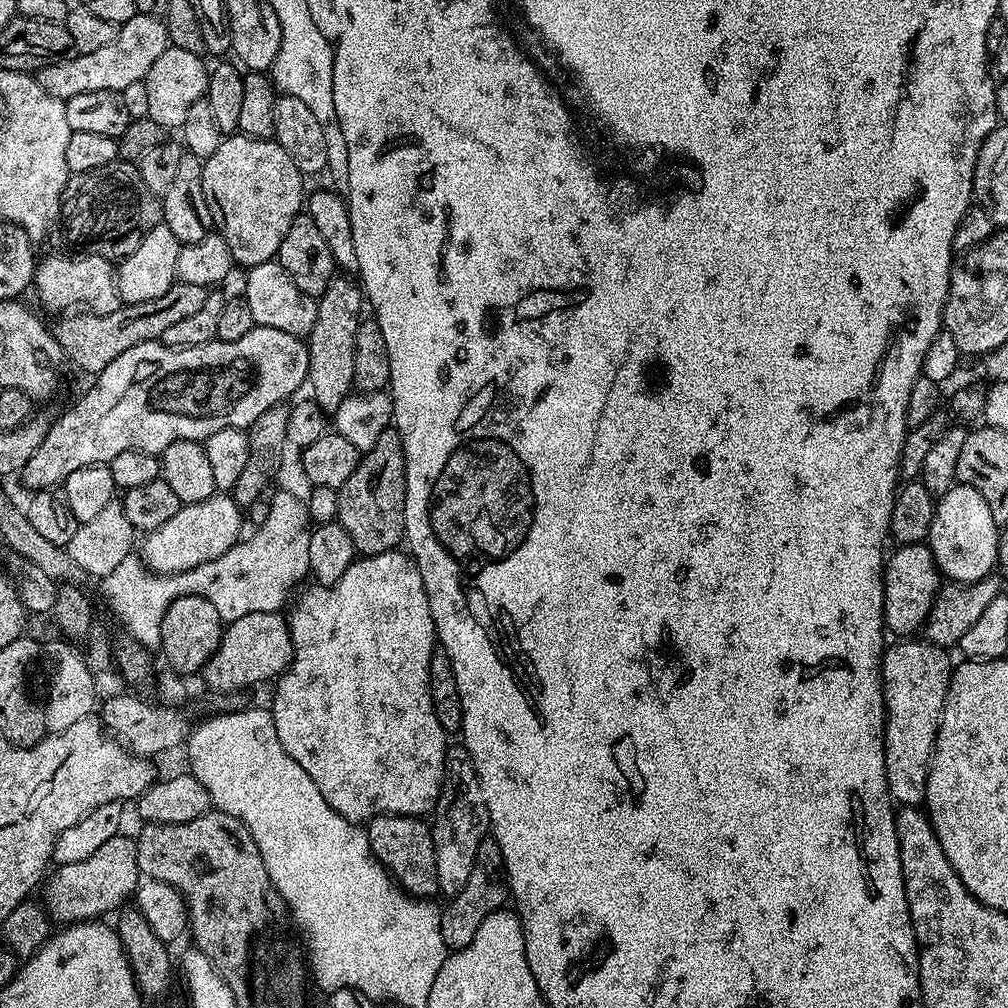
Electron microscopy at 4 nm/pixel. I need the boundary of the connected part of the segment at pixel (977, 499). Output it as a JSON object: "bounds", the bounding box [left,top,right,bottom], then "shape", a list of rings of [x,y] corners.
{"bounds":[926,482,1000,584],"shape":[[[959,482],[935,501],[926,543],[941,573],[958,584],[973,584],[993,575],[998,564],[1000,532],[994,522],[994,514],[990,514],[990,506],[986,506],[986,498],[982,498],[978,490]]]}

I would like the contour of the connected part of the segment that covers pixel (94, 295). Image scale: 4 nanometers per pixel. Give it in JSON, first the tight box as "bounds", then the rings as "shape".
{"bounds":[34,254,122,314],"shape":[[[71,254],[72,256],[48,256],[36,265],[34,273],[34,292],[52,312],[64,314],[69,310],[86,306],[87,311],[102,314],[114,314],[122,307],[122,301],[116,285],[116,268],[113,261],[98,254]]]}

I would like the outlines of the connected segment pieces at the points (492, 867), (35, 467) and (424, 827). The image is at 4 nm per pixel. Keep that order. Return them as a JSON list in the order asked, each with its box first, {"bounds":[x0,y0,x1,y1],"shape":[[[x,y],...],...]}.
[{"bounds":[440,838,509,950],"shape":[[[486,838],[478,846],[478,854],[474,854],[474,870],[470,870],[470,878],[467,880],[466,886],[462,886],[462,890],[458,890],[458,894],[447,901],[448,905],[443,905],[440,913],[440,929],[445,949],[455,950],[470,946],[470,941],[473,940],[475,932],[478,931],[478,926],[482,926],[482,918],[501,911],[509,903],[509,900],[508,877],[504,874],[502,850],[498,850],[496,840]]]},{"bounds":[22,326,308,490],"shape":[[[254,326],[246,334],[242,334],[242,338],[238,338],[234,342],[226,342],[225,340],[211,340],[208,344],[202,346],[190,346],[189,348],[171,348],[166,346],[160,340],[151,340],[150,342],[142,342],[138,346],[130,346],[130,350],[126,350],[126,354],[118,354],[118,358],[114,358],[114,362],[110,362],[110,366],[106,366],[106,370],[102,370],[93,380],[92,389],[77,402],[73,408],[68,408],[61,414],[60,420],[53,419],[48,425],[48,433],[42,442],[42,446],[38,446],[38,450],[34,450],[34,458],[30,458],[30,462],[26,462],[22,473],[24,484],[28,490],[39,490],[42,488],[54,488],[63,485],[64,479],[70,474],[74,474],[74,470],[82,470],[82,466],[90,466],[91,464],[107,465],[114,458],[118,458],[118,454],[122,454],[122,450],[142,450],[143,452],[155,452],[157,454],[166,450],[166,446],[170,446],[170,442],[178,442],[179,440],[198,440],[205,441],[210,434],[218,434],[218,430],[226,430],[227,428],[248,429],[254,422],[254,418],[259,418],[261,414],[266,414],[266,410],[270,410],[275,404],[283,404],[289,398],[295,397],[301,387],[305,387],[308,379],[308,346],[301,337],[294,334],[286,334],[286,330],[274,330],[273,328],[261,328]]]},{"bounds":[366,816,440,898],"shape":[[[375,816],[367,821],[366,831],[376,861],[410,896],[432,898],[440,892],[438,862],[432,829],[418,816]]]}]

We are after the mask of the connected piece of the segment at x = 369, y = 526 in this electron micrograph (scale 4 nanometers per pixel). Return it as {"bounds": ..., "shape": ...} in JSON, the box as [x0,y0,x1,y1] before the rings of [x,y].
{"bounds":[338,427,404,556],"shape":[[[395,427],[382,430],[378,442],[360,457],[360,464],[339,488],[338,523],[350,534],[357,553],[373,556],[393,551],[404,540],[404,447]]]}

